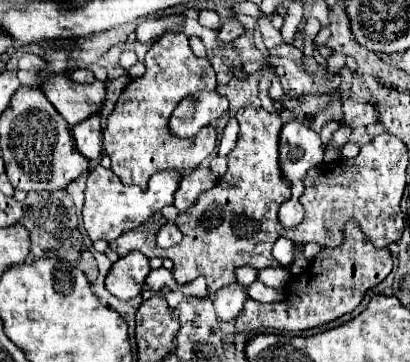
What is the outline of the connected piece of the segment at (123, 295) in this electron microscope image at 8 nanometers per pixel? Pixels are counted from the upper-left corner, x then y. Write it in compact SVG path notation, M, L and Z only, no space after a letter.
M129 253L113 263L105 277L105 289L119 299L133 299L141 293L143 281L151 271L143 253Z

